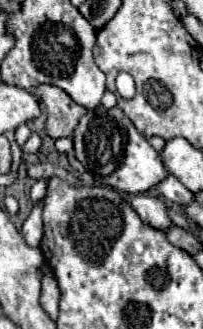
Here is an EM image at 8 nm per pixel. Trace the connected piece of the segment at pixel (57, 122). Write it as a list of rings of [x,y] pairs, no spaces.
[[[43,84],[43,86],[37,86],[33,90],[45,104],[47,108],[47,134],[57,140],[57,138],[71,138],[81,116],[85,116],[85,108],[75,104],[61,88],[57,86],[49,86],[49,84]]]

